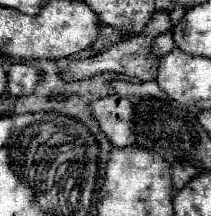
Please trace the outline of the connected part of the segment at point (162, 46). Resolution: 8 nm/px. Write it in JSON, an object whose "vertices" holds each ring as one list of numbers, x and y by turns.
{"vertices":[[167,32,167,34,161,34,157,40,153,40,153,54,155,54,157,58,161,58,161,56,169,54,171,50,173,50,171,32]]}

